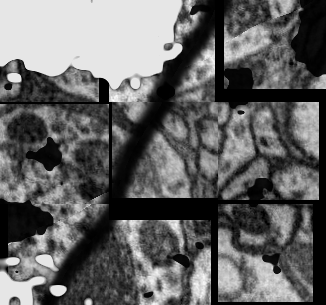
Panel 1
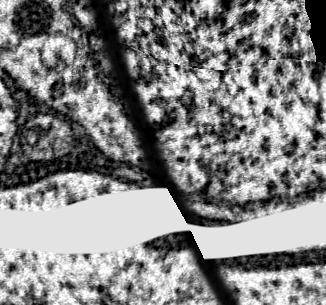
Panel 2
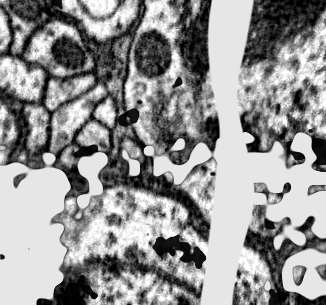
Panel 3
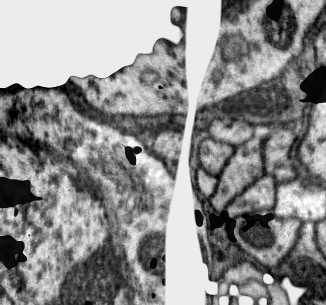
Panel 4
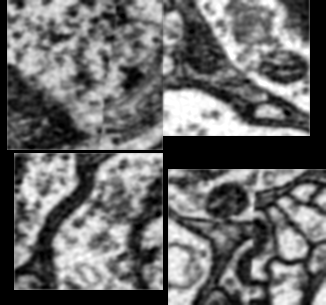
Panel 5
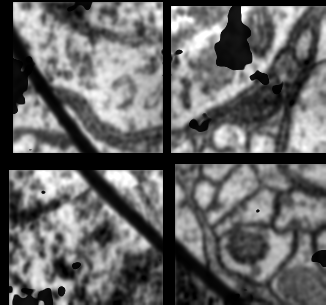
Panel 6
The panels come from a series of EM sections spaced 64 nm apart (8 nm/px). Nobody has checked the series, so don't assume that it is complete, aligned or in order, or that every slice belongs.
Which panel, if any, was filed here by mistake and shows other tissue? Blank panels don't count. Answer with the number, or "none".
2

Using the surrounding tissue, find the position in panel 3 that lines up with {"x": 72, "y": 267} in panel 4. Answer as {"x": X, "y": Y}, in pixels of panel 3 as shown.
{"x": 274, "y": 56}

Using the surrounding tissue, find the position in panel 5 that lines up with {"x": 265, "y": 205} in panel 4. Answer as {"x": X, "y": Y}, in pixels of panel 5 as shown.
{"x": 282, "y": 255}

